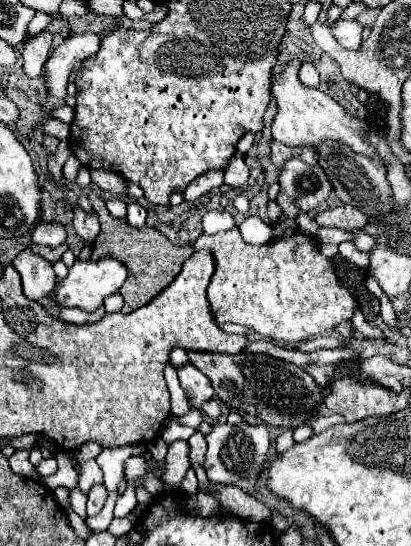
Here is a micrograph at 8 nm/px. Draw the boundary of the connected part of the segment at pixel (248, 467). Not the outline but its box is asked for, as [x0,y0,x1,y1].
[205,424,269,496]

